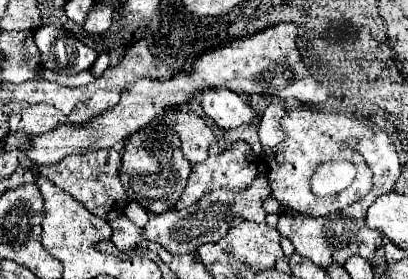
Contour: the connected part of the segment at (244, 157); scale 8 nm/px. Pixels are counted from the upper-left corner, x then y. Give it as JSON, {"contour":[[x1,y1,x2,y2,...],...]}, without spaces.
{"contour":[[244,141,234,143,232,147,228,147,218,157,208,157,204,163,192,165,188,187,184,189,184,195,178,199,176,209,184,209,184,207,196,203,208,191,216,191,216,189,222,189,222,187,226,187,226,189,244,189,244,187,250,187,254,177,256,177,256,169,258,169,258,159,256,159,256,155,252,155,252,149,248,149]]}

